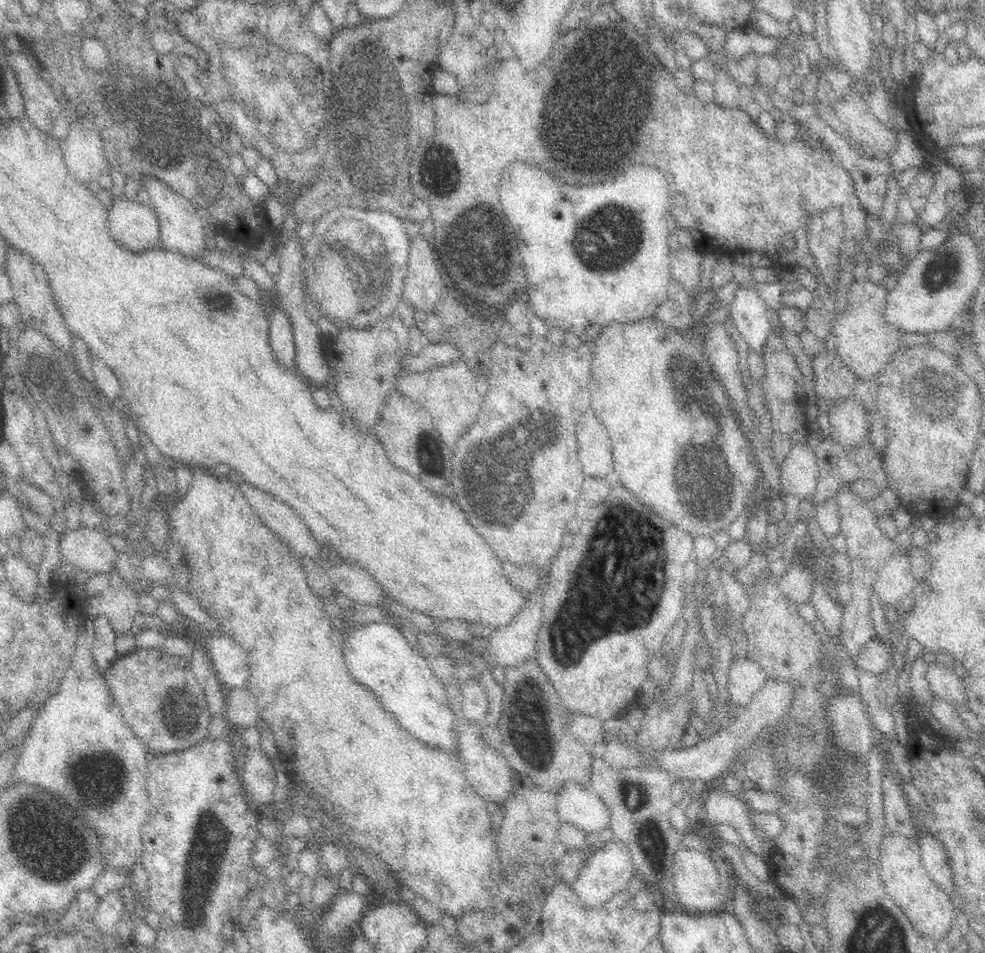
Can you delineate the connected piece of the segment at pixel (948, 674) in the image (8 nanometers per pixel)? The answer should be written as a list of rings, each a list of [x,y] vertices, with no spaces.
[[[930,662],[928,679],[933,692],[938,699],[944,699],[949,704],[956,704],[956,708],[969,708],[967,700],[969,694],[964,690],[964,682],[954,670],[945,668],[943,663]]]

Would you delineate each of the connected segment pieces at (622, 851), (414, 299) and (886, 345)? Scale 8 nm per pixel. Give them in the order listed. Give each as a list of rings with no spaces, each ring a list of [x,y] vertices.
[[[613,839],[608,841],[604,848],[592,851],[588,855],[588,862],[580,869],[576,880],[572,881],[574,893],[578,895],[584,907],[592,909],[606,904],[618,893],[626,891],[626,884],[632,876],[637,876],[635,866],[632,864],[628,847],[620,841]]]
[[[418,236],[410,246],[410,260],[404,279],[401,299],[410,304],[412,312],[432,311],[441,299],[446,282],[436,252]]]
[[[868,278],[853,280],[848,291],[846,308],[842,315],[834,318],[834,326],[830,328],[829,336],[834,334],[836,340],[828,340],[828,344],[836,344],[842,364],[846,364],[856,376],[872,378],[888,364],[888,356],[900,347],[900,334],[884,322],[884,302],[888,291],[883,284],[871,283]]]

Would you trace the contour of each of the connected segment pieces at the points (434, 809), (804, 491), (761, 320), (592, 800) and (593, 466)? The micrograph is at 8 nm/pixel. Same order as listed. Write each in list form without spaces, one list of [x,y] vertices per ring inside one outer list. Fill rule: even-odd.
[[[194,470],[192,472],[190,492],[186,494],[186,498],[174,502],[174,506],[164,505],[164,511],[165,519],[169,524],[169,542],[180,543],[185,548],[186,567],[191,574],[188,593],[195,599],[195,604],[199,605],[209,617],[219,621],[222,631],[232,637],[250,659],[250,674],[247,687],[258,700],[261,723],[264,724],[264,720],[266,720],[268,726],[272,726],[276,746],[279,748],[277,757],[284,761],[287,774],[298,782],[305,784],[312,795],[316,796],[320,802],[326,800],[332,802],[333,807],[340,814],[340,822],[346,828],[346,834],[352,844],[377,852],[390,867],[400,885],[404,885],[414,892],[416,896],[424,899],[426,904],[431,906],[431,910],[437,912],[437,916],[444,914],[458,919],[472,914],[483,915],[484,913],[491,913],[497,903],[500,890],[504,886],[503,878],[507,875],[505,874],[505,868],[501,864],[497,846],[499,816],[488,812],[486,807],[488,800],[480,798],[470,788],[468,780],[464,778],[464,770],[462,770],[456,754],[450,756],[444,750],[438,750],[434,746],[418,742],[414,736],[410,736],[406,730],[400,728],[400,724],[396,722],[394,716],[386,716],[386,710],[382,708],[382,704],[378,702],[378,698],[370,690],[366,690],[364,686],[356,684],[350,678],[350,674],[346,670],[346,664],[344,664],[344,656],[342,656],[344,638],[342,638],[342,634],[338,630],[334,630],[330,626],[330,618],[323,608],[323,595],[317,590],[314,579],[309,579],[304,574],[300,559],[290,551],[290,547],[286,543],[282,543],[280,539],[276,538],[272,531],[252,514],[242,490],[234,482],[230,482],[228,476],[218,478],[217,475],[210,476],[210,474],[206,474],[204,470]],[[286,710],[304,710],[304,712],[310,710],[310,714],[308,716],[298,716],[298,722],[292,722],[294,726],[296,724],[300,726],[298,730],[286,730],[286,728],[282,730],[282,728],[278,728],[278,722],[286,722],[286,718],[280,720],[278,714],[286,712]]]
[[[807,442],[794,445],[785,456],[781,470],[781,486],[788,494],[796,494],[800,498],[812,498],[816,490],[819,466],[814,451]]]
[[[741,284],[728,307],[728,317],[733,318],[739,332],[738,341],[746,344],[750,361],[757,365],[762,360],[767,338],[774,330],[768,321],[768,308],[757,289],[746,289]]]
[[[568,784],[557,799],[557,816],[563,822],[575,823],[588,836],[608,826],[608,808],[592,792],[578,784]]]
[[[584,412],[578,418],[578,456],[588,476],[602,478],[612,470],[610,440],[602,424],[592,412]]]

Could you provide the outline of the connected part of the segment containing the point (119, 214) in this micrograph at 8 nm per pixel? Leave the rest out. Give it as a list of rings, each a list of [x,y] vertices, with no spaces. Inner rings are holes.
[[[123,195],[116,198],[108,212],[108,226],[112,238],[132,252],[159,247],[159,220],[149,203],[132,201]]]

